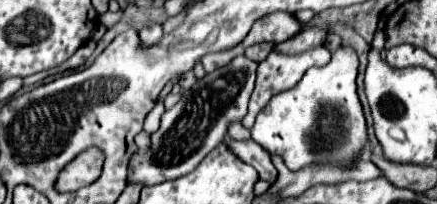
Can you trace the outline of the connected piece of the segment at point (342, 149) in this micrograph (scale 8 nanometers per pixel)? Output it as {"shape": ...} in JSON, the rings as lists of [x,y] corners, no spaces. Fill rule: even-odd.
{"shape":[[[339,47],[325,67],[309,69],[295,89],[271,97],[249,131],[251,139],[271,155],[281,155],[291,171],[299,171],[311,163],[343,161],[343,157],[351,157],[355,149],[363,149],[367,143],[367,129],[355,85],[357,67],[359,59],[355,51]],[[329,119],[335,123],[327,123]]]}

